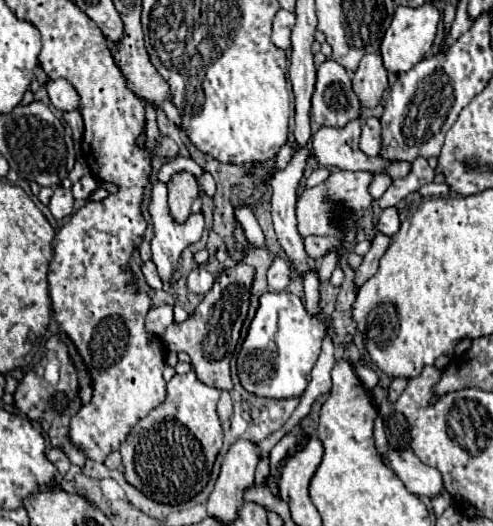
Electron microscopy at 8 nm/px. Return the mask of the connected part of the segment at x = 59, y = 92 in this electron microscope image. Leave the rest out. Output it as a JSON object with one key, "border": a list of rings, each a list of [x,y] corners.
{"border":[[[65,79],[47,81],[47,93],[49,93],[49,99],[51,99],[53,107],[57,107],[59,111],[79,109],[79,95],[73,89],[73,85],[67,83]]]}

